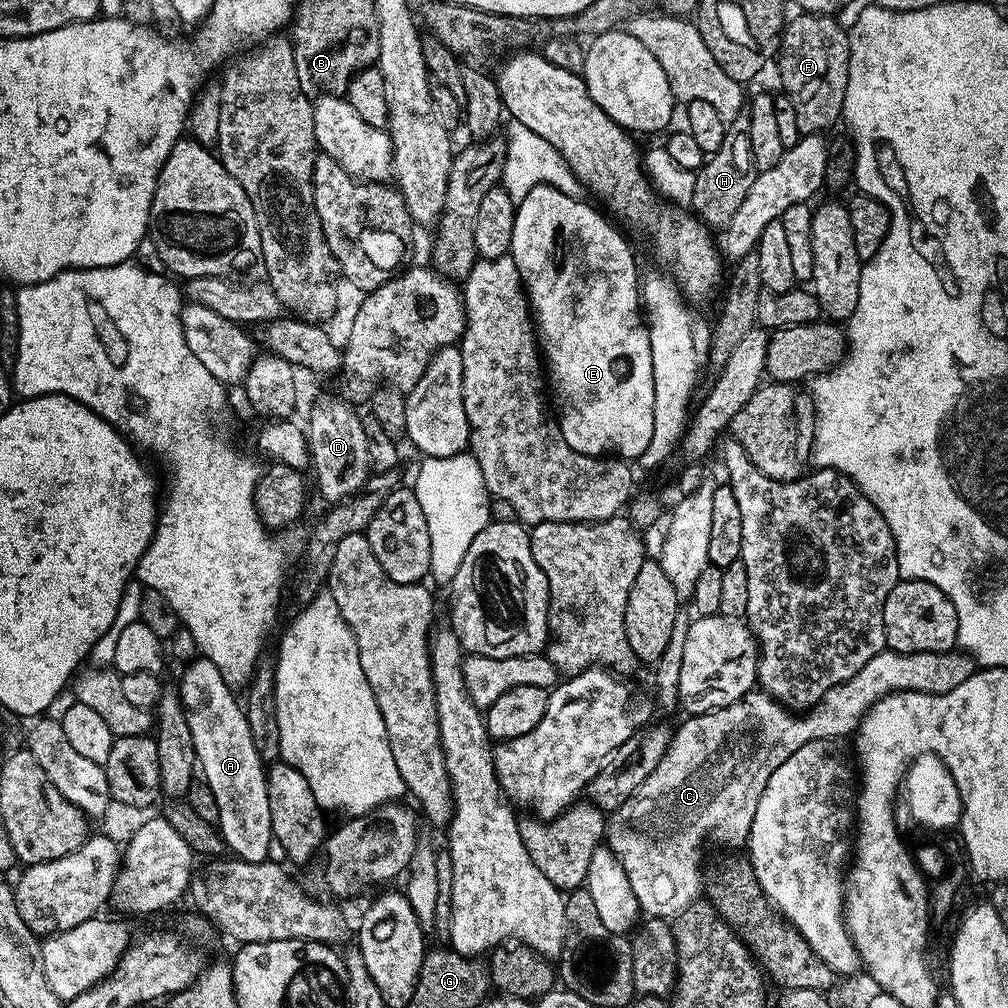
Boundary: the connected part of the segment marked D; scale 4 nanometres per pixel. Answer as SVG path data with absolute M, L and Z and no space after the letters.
M336 396L322 397L313 406L306 423L310 468L316 471L320 496L328 500L329 505L339 504L341 500L355 496L358 490L362 490L369 476L373 475L364 420L351 408L353 405L347 399L344 400Z

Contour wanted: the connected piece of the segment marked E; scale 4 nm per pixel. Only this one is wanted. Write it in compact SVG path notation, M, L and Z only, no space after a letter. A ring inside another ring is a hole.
M545 184L534 186L534 190L530 190L530 194L526 194L526 198L522 198L517 203L510 254L518 266L524 291L528 294L538 347L546 361L546 376L550 381L550 392L551 395L552 392L556 395L556 404L560 407L558 423L562 430L562 438L566 438L570 450L578 454L619 458L625 462L632 462L644 453L646 446L650 446L650 438L654 438L654 362L650 358L650 334L642 311L642 276L641 273L636 273L636 256L632 253L627 238L615 228L617 225L607 215L604 217L598 209L591 208L586 201L587 199L584 198L578 200L570 198L570 194L562 194L562 190L554 190Z

